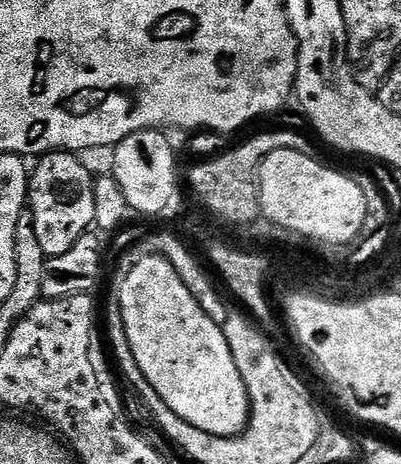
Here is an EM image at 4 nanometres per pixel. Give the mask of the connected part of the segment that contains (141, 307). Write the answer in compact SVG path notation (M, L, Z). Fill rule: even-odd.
M143 256L127 271L118 305L142 373L162 401L190 426L215 436L237 436L248 426L250 402L223 327L207 317L166 257Z

